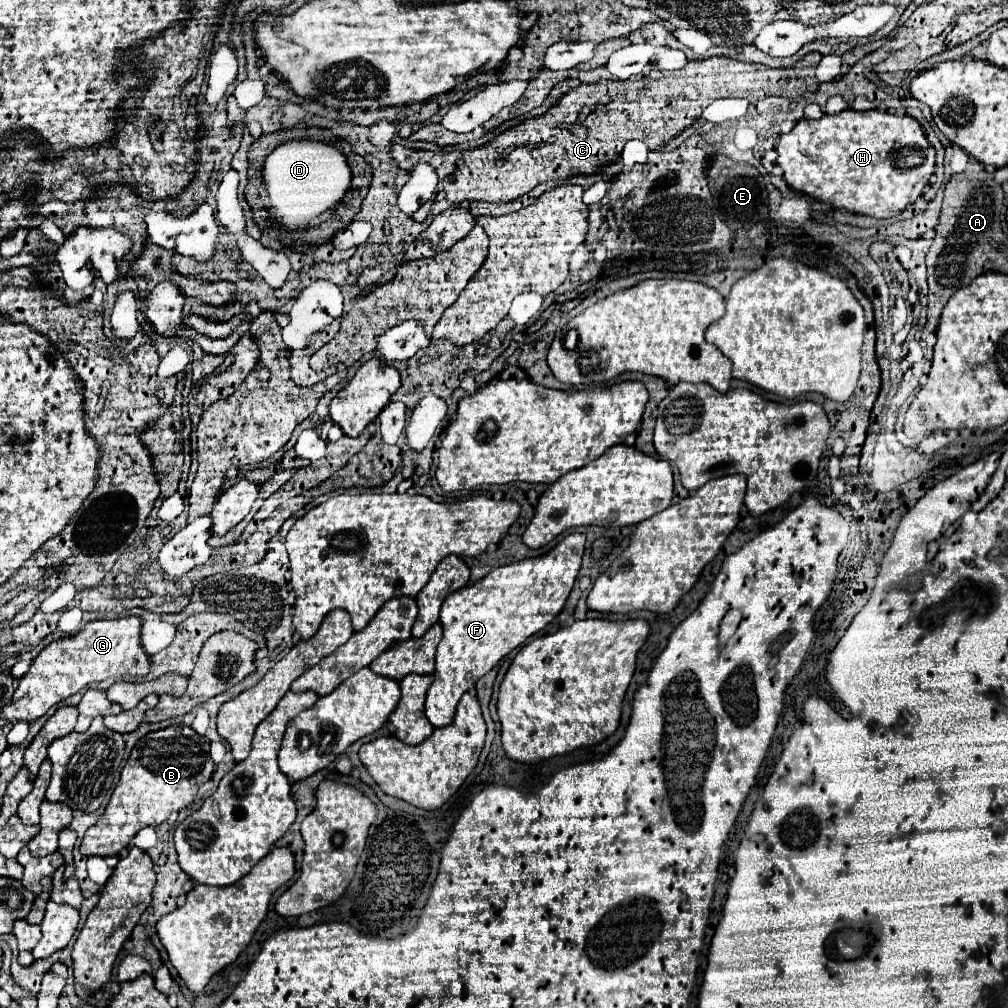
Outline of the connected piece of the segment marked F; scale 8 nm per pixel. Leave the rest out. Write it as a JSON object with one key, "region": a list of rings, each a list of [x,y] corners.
{"region":[[[571,533],[563,541],[559,541],[549,553],[515,561],[511,565],[503,565],[493,569],[489,575],[479,579],[473,585],[461,587],[459,591],[451,593],[443,605],[441,605],[441,627],[443,627],[443,637],[437,645],[435,653],[435,671],[433,671],[433,683],[427,689],[427,699],[425,699],[425,715],[431,721],[433,727],[445,727],[453,721],[455,707],[465,691],[469,691],[479,677],[483,677],[491,667],[495,667],[507,653],[511,653],[515,647],[525,643],[525,639],[537,631],[541,631],[553,617],[563,609],[571,587],[575,583],[575,577],[581,567],[585,551],[585,535],[581,533]]]}

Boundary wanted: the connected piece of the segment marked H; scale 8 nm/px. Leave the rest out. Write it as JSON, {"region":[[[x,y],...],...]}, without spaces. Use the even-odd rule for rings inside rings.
{"region":[[[845,109],[837,115],[823,115],[821,119],[817,121],[809,121],[809,119],[801,119],[795,123],[795,127],[787,133],[787,135],[781,135],[781,141],[779,145],[775,147],[777,149],[777,165],[783,169],[783,175],[785,175],[785,181],[787,185],[797,191],[797,193],[805,193],[817,201],[823,201],[831,207],[837,207],[837,209],[847,209],[851,213],[859,213],[859,215],[869,215],[869,217],[893,217],[893,215],[899,215],[901,211],[907,209],[907,205],[911,205],[923,191],[923,187],[927,185],[931,173],[933,173],[933,167],[935,167],[935,149],[929,145],[927,137],[925,137],[925,131],[921,127],[921,123],[909,115],[891,115],[891,113],[883,113],[883,111],[877,111],[877,109],[871,109],[871,111],[855,111],[855,109]]]}

